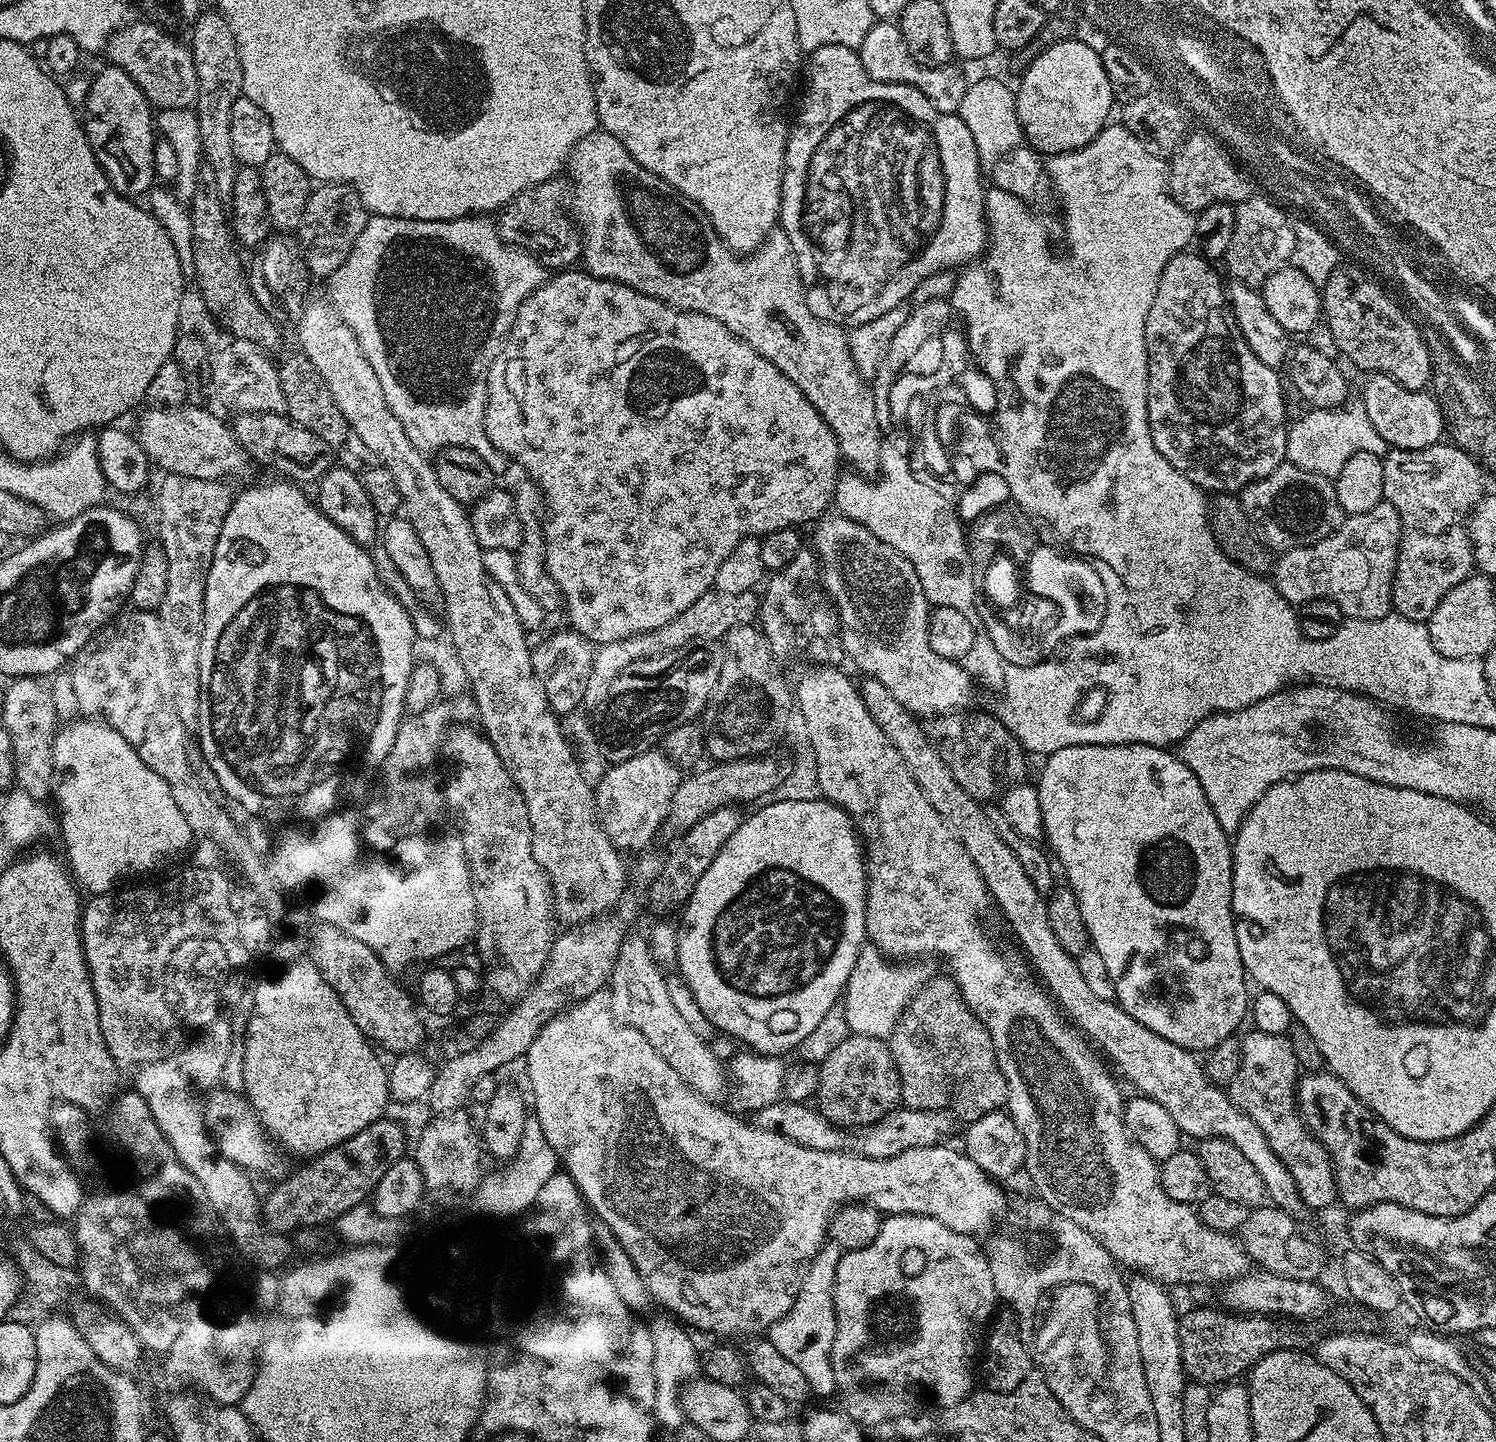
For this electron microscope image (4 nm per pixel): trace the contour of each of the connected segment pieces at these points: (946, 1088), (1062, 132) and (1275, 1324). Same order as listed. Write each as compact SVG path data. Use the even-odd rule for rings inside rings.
M944 976L944 978L934 978L928 984L924 985L921 989L919 987L913 993L912 1000L907 1007L904 1008L903 1014L900 1015L898 1023L895 1024L895 1028L889 1036L887 1045L888 1049L891 1051L891 1057L894 1058L894 1062L896 1063L896 1069L898 1070L898 1078L900 1079L900 1099L903 1107L913 1108L914 1110L946 1112L956 1118L961 1116L964 1122L977 1120L978 1118L982 1118L982 1114L998 1112L1005 1107L1008 1099L1008 1083L1005 1082L1002 1070L996 1061L993 1040L990 1038L989 1032L984 1028L984 1023L970 1011L968 1006L966 1006L964 999L962 999L957 989L957 984L952 981L951 977Z
M1069 38L1058 42L1054 46L1050 46L1042 54L1038 54L1038 58L1034 58L1034 62L1029 68L1025 68L1022 75L1019 77L1020 88L1015 89L1016 93L1016 109L1018 110L1018 118L1020 119L1020 128L1024 132L1024 140L1027 141L1031 147L1035 148L1041 154L1048 156L1056 156L1060 152L1073 152L1082 146L1086 146L1099 134L1103 128L1109 123L1110 117L1108 115L1112 112L1112 104L1114 105L1114 97L1112 95L1112 87L1110 86L1110 78L1106 78L1106 70L1100 61L1100 52L1097 49L1092 49L1090 45L1083 44L1077 38Z
M1196 1308L1179 1317L1178 1338L1184 1374L1189 1381L1209 1386L1223 1386L1235 1381L1251 1370L1263 1356L1285 1347L1287 1340L1284 1339L1296 1338L1300 1334L1301 1325L1287 1318L1219 1311Z

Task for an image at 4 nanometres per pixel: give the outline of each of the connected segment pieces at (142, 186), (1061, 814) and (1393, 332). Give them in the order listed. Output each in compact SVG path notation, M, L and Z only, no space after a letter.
M104 66L90 81L88 97L82 107L82 123L96 160L115 192L129 198L143 197L156 180L154 142L158 132L154 127L154 109L126 70Z
M1145 744L1066 746L1051 752L1043 764L1040 784L1037 783L1035 789L1042 806L1044 840L1055 863L1064 867L1067 887L1072 889L1078 910L1082 910L1082 922L1086 922L1091 947L1102 954L1102 962L1106 962L1106 970L1116 983L1116 1003L1126 1010L1126 1014L1130 1014L1130 1018L1142 1022L1142 1026L1154 1030L1154 1034L1166 1038L1166 1042L1174 1042L1174 1046L1180 1046L1187 1052L1211 1052L1218 1042L1229 1039L1243 1020L1245 1023L1250 1012L1250 981L1242 966L1242 954L1238 950L1236 937L1236 917L1232 915L1230 836L1222 830L1222 826L1218 826L1218 818L1214 818L1214 810L1210 810L1210 802L1206 802L1206 794L1202 786L1198 786L1198 778L1175 751Z
M1341 262L1334 274L1330 274L1328 281L1322 285L1322 320L1334 338L1337 353L1341 357L1344 355L1354 367L1361 368L1364 374L1386 374L1394 378L1394 382L1406 386L1406 390L1415 392L1425 391L1431 385L1432 349L1421 325L1416 325L1362 269Z

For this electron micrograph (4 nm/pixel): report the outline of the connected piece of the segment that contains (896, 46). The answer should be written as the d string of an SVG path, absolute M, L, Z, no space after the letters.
M873 23L871 30L862 38L858 51L862 66L866 74L870 74L870 78L883 84L909 84L922 94L926 94L926 98L930 98L930 102L938 111L959 113L962 94L966 94L969 81L964 80L963 74L956 66L927 68L914 62L914 58L910 58L906 50L906 42L902 42L902 34L895 23Z

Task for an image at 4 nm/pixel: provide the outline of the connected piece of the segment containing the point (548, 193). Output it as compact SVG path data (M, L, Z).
M553 178L522 190L510 203L504 205L499 213L499 216L501 215L500 220L498 219L500 236L508 244L513 244L515 248L522 248L536 257L545 269L571 269L575 265L572 263L575 260L577 263L581 259L584 242L566 203L569 196L570 184L564 178Z

